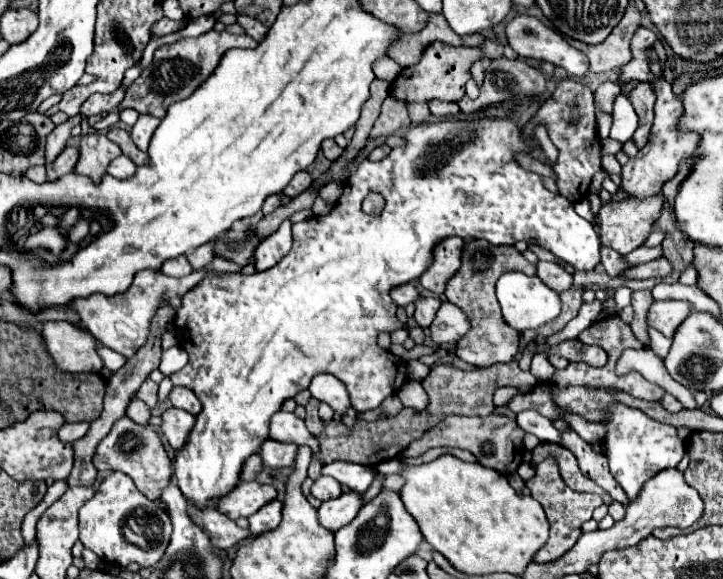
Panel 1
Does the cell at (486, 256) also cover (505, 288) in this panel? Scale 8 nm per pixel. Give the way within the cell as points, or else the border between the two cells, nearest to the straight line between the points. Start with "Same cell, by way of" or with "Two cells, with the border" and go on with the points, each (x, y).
Two cells, with the border (521, 333), (510, 327), (502, 317), (495, 286), (498, 279), (507, 272), (522, 272), (530, 277), (537, 276)

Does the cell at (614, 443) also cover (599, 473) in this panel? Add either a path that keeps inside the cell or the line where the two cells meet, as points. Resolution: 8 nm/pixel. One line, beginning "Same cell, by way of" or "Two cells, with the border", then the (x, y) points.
Two cells, with the border (603, 452), (609, 461), (612, 475), (622, 486), (623, 492), (626, 492), (626, 495), (631, 500)

